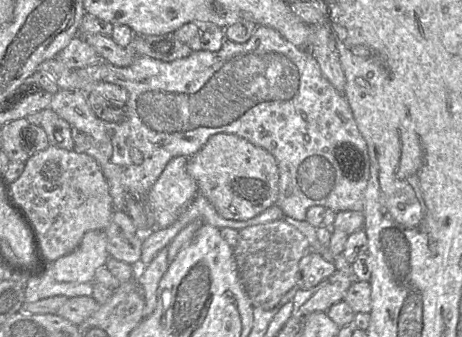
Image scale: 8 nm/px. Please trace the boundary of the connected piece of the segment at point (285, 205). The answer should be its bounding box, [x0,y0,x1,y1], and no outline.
[49,26,370,221]

